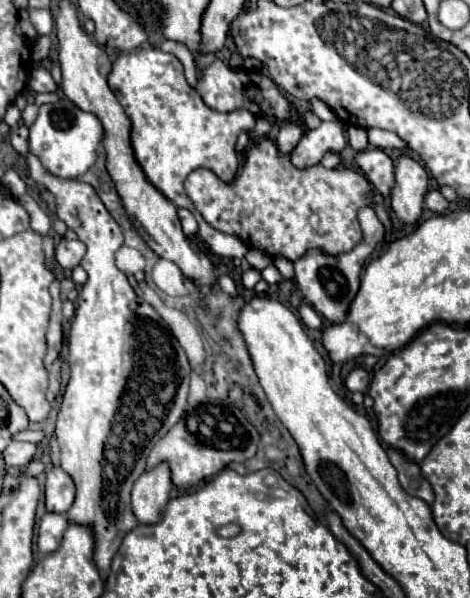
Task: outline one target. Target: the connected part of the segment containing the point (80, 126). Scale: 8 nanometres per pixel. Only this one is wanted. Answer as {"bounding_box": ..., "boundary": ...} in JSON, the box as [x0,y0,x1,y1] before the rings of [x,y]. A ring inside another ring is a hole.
{"bounding_box":[29,99,103,179],"boundary":[[[63,99],[57,103],[41,105],[37,119],[29,127],[29,151],[43,163],[43,167],[63,179],[75,179],[83,175],[97,159],[97,147],[103,139],[103,129],[93,113],[77,109],[71,101]]]}

